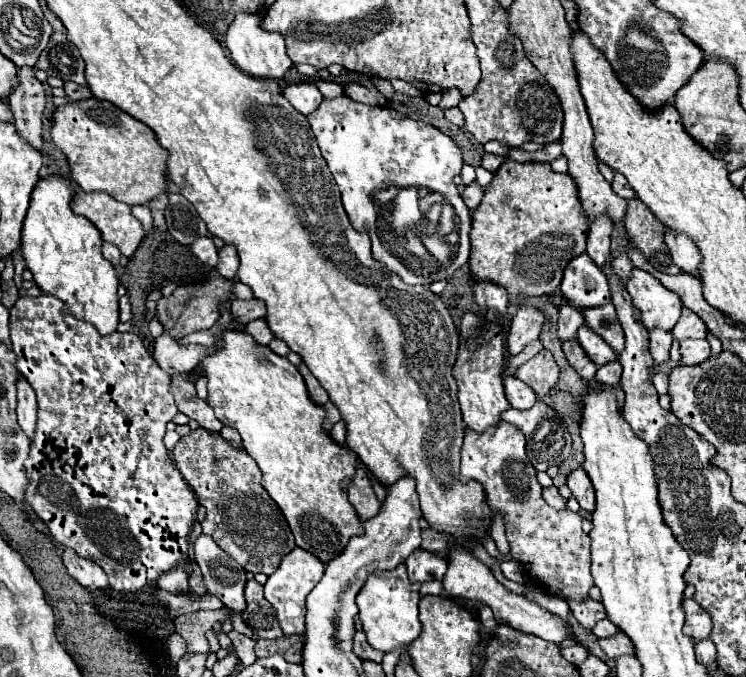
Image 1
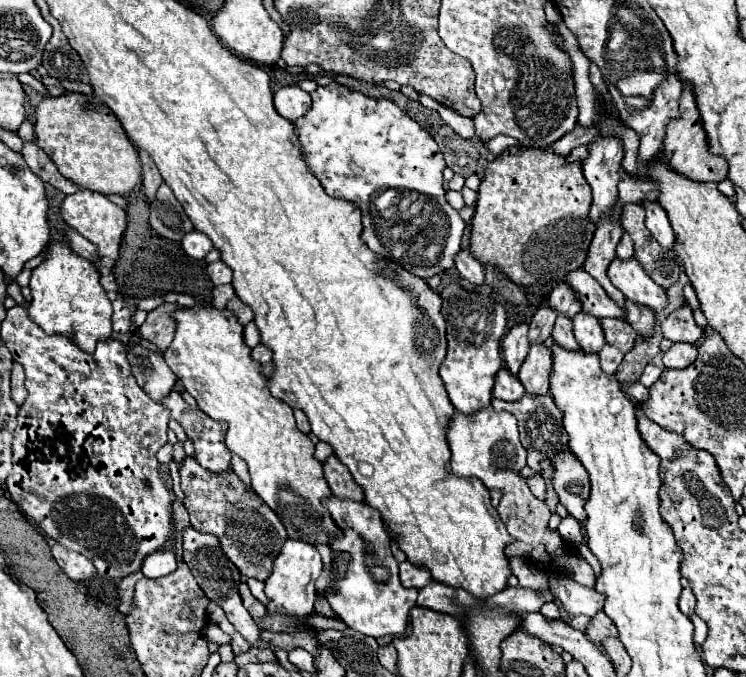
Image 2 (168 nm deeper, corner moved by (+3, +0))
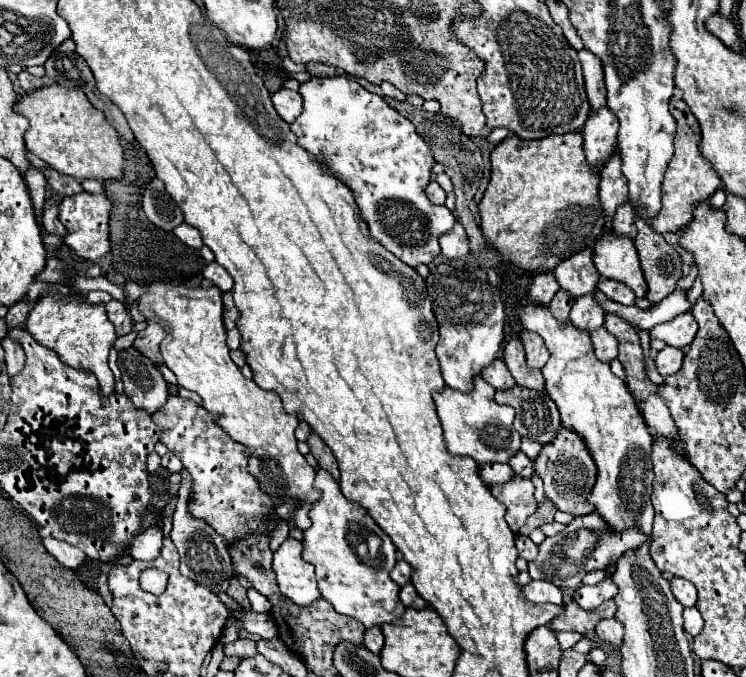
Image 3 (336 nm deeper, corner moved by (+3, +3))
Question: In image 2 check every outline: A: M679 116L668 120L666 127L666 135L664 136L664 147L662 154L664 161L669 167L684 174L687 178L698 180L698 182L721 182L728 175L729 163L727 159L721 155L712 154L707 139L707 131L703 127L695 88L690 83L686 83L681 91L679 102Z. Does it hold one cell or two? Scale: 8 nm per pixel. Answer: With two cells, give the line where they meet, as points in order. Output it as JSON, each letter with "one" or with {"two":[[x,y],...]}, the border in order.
{"A":"one"}

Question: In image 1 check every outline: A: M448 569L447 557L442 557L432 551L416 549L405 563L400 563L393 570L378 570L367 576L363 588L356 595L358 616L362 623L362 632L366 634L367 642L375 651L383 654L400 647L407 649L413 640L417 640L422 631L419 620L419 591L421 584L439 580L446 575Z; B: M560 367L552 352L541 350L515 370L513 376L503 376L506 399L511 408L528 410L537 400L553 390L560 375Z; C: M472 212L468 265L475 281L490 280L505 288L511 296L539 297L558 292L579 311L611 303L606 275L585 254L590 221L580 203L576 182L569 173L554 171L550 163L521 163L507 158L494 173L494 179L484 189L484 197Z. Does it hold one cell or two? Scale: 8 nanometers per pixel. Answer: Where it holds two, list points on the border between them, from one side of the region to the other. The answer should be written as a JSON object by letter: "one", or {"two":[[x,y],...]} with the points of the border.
{"A":{"two":[[405,563],[407,577],[411,581],[420,584]]},"B":{"two":[[515,374],[527,385],[539,398]]},"C":{"two":[[584,253],[575,256],[565,266],[558,284],[558,291]]}}

